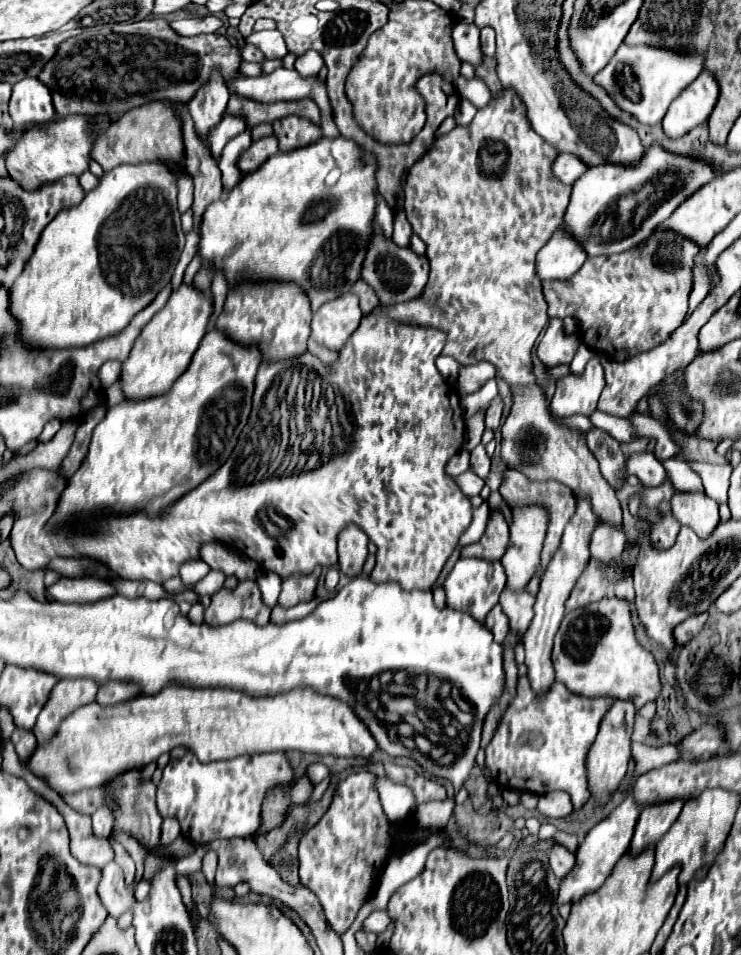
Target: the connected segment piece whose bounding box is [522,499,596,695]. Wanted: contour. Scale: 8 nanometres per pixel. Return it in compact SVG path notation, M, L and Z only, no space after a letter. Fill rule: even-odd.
M586 499L578 501L578 509L576 515L572 517L572 521L566 525L564 535L562 535L562 543L556 551L556 555L552 557L550 565L544 571L544 577L540 581L540 591L536 595L536 605L534 605L534 619L524 635L524 647L526 647L526 667L528 667L528 679L530 679L530 687L536 695L546 695L550 685L554 683L554 667L552 667L552 641L554 635L560 627L560 621L564 617L564 601L568 599L572 587L576 585L576 579L580 577L580 573L584 571L588 559L590 559L590 535L596 527L596 517L590 509L590 503Z

